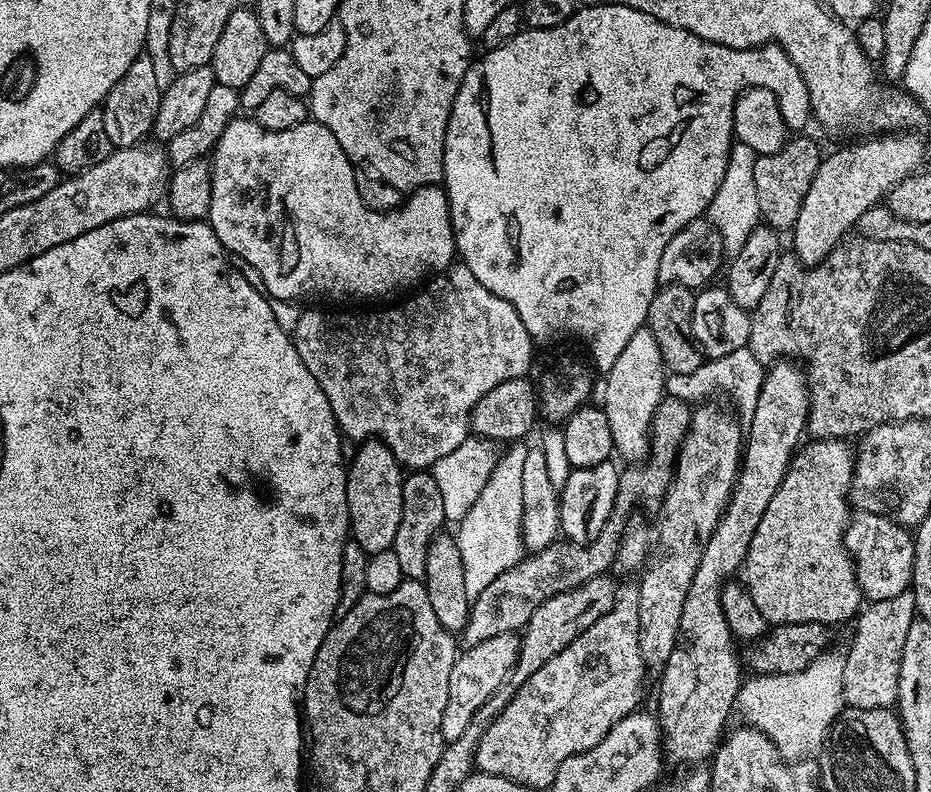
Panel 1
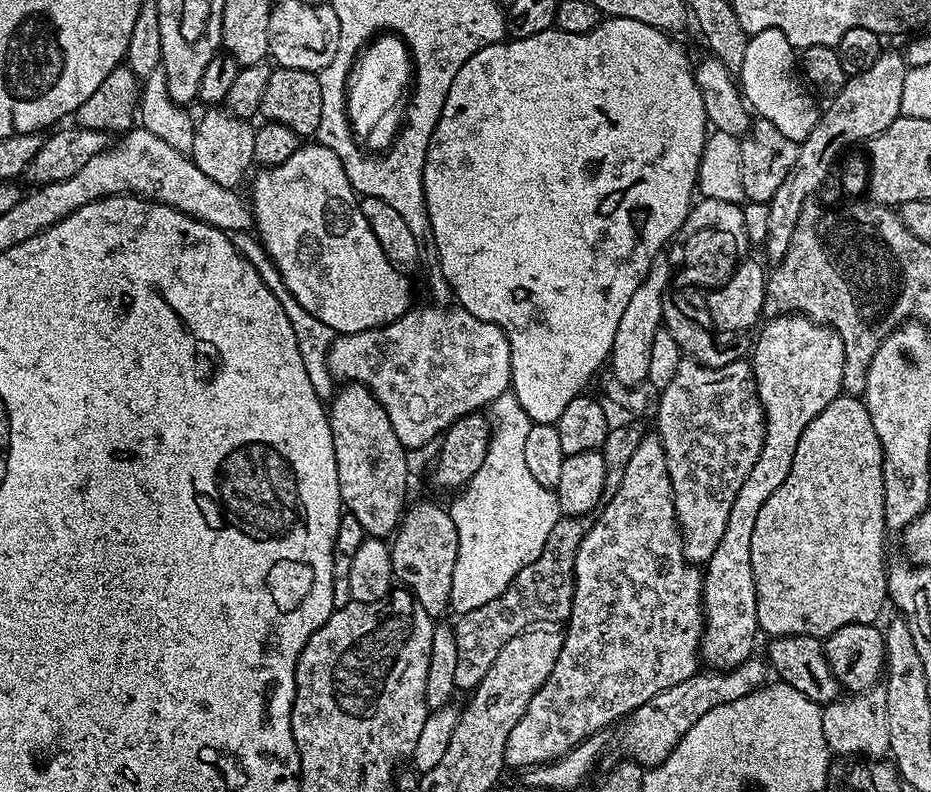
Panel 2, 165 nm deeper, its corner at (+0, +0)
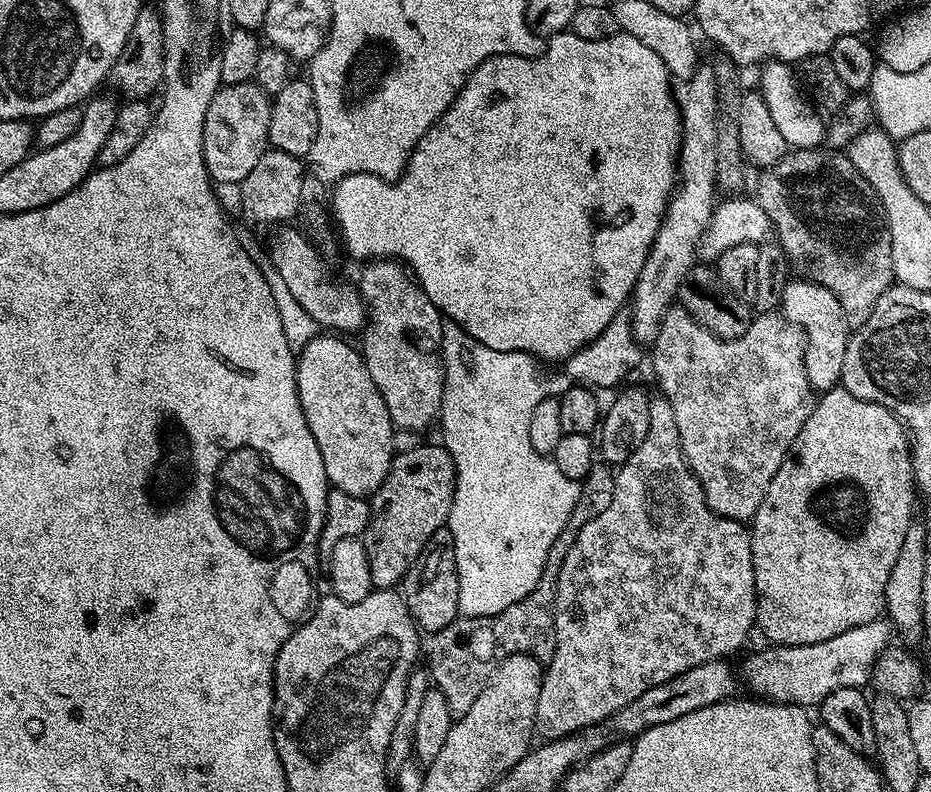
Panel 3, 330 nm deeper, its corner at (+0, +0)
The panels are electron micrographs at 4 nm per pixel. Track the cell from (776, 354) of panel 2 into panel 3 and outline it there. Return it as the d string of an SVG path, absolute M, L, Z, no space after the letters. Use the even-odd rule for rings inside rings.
M789 279L786 290L782 290L779 311L784 319L797 324L804 332L804 361L806 378L817 393L823 394L840 384L842 358L846 358L846 346L850 335L850 325L842 314L838 298L830 290L814 280Z

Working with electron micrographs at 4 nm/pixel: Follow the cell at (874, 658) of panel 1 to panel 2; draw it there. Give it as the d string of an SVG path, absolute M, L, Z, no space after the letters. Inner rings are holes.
M883 690L854 692L841 695L822 708L822 734L828 743L829 753L840 758L884 758L889 755L890 718L886 710L886 694Z

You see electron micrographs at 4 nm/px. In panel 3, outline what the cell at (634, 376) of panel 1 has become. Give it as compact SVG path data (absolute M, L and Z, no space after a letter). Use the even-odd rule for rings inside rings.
M704 66L697 67L694 75L683 85L684 100L679 101L678 107L680 110L680 158L678 161L678 187L673 191L672 199L668 201L668 207L664 210L664 217L658 226L658 234L654 238L654 242L650 246L650 254L646 254L646 266L642 266L642 274L638 274L638 282L632 288L632 295L630 297L630 319L632 323L632 334L636 343L640 346L651 346L658 338L658 330L660 323L668 309L673 307L674 301L677 299L680 291L680 285L688 279L694 265L698 260L698 249L700 246L700 236L706 230L706 226L710 222L712 212L715 210L718 203L718 189L716 186L716 163L718 162L718 98L716 97L716 73L711 67L704 68Z

